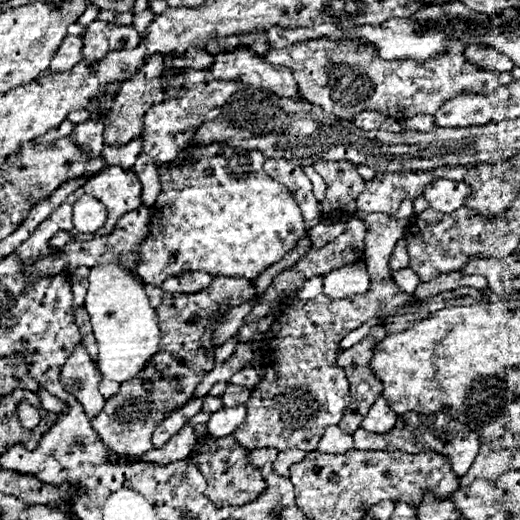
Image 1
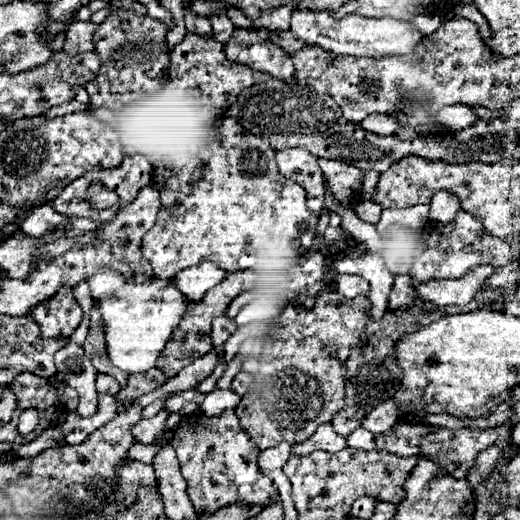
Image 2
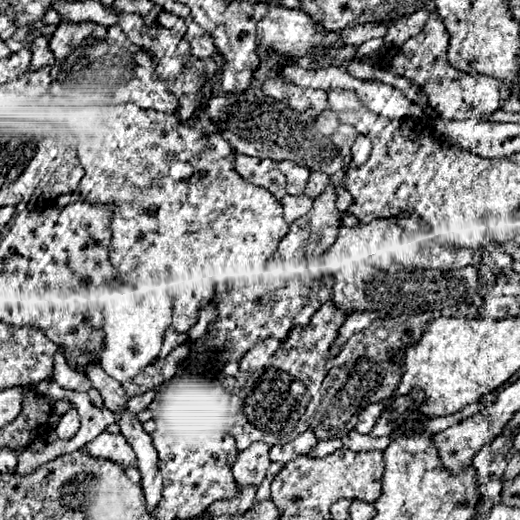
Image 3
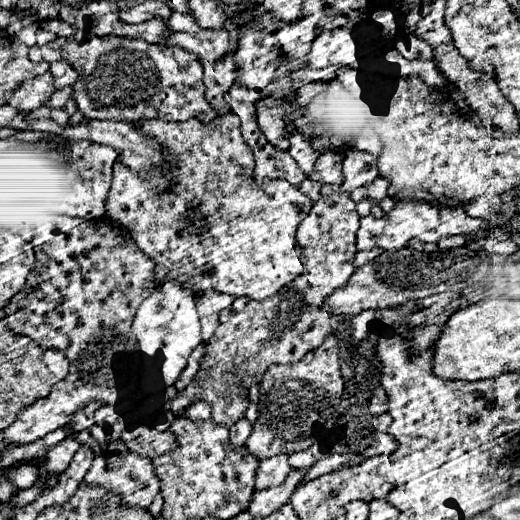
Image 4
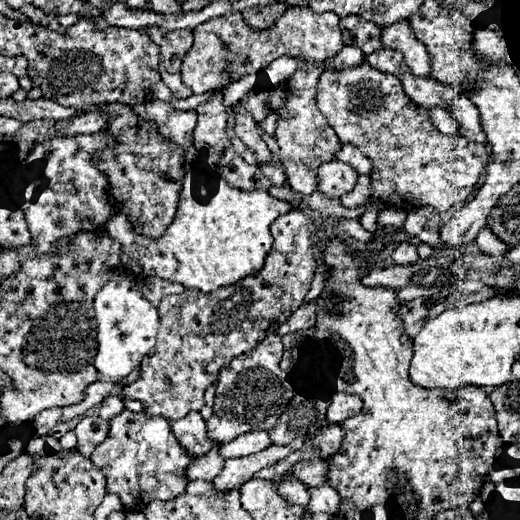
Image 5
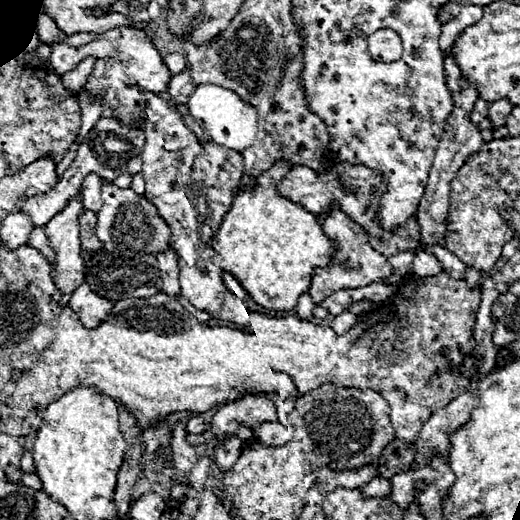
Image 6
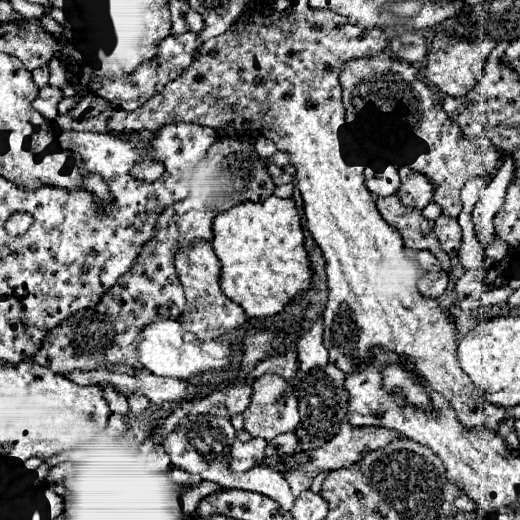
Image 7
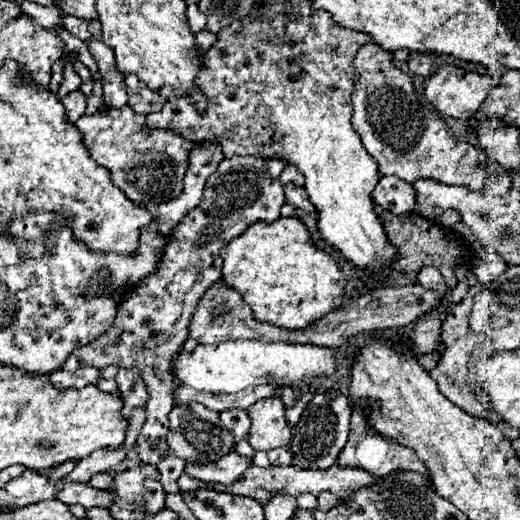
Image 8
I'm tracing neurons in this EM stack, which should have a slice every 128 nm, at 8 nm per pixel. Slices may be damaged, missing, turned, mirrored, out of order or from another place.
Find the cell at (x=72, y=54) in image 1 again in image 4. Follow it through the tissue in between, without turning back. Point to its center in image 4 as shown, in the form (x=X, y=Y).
(x=65, y=74)

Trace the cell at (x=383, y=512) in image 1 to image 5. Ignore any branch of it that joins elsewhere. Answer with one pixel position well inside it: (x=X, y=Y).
(x=295, y=493)

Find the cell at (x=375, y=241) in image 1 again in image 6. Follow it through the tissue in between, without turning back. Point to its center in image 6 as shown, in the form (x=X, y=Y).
(x=128, y=225)

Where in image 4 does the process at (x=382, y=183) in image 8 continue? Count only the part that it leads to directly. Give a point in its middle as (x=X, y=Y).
(x=252, y=336)

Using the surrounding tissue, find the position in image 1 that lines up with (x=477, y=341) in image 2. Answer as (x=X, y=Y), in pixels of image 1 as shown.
(x=478, y=338)

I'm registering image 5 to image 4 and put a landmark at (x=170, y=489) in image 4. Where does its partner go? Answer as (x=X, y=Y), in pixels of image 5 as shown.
(x=121, y=474)

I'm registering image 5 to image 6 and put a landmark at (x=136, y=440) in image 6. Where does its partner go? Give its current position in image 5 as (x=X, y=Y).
(x=444, y=299)

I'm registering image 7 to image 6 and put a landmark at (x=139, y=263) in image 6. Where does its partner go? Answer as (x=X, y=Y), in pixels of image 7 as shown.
(x=303, y=379)

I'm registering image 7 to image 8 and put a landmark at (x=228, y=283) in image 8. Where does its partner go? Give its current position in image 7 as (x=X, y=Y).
(x=221, y=274)

